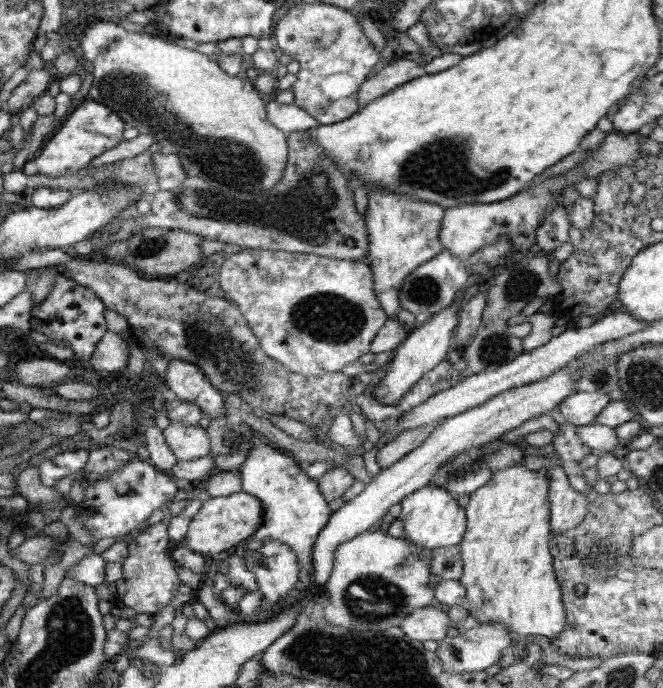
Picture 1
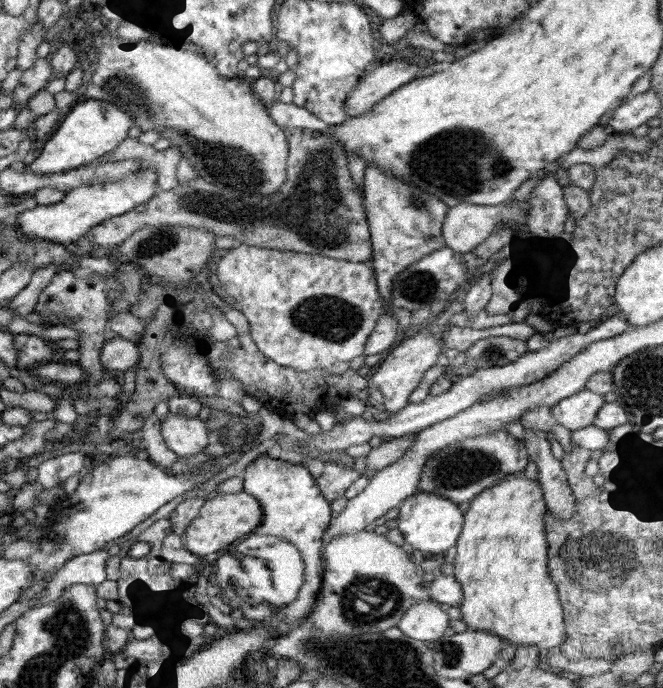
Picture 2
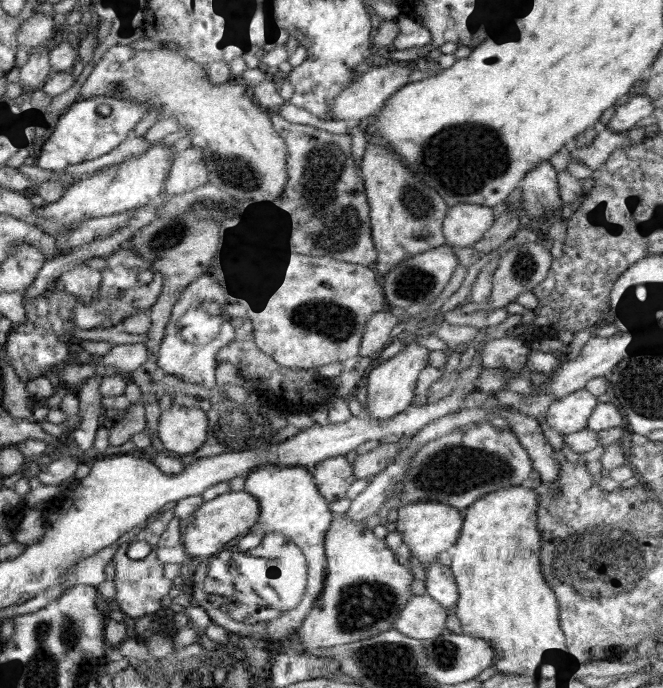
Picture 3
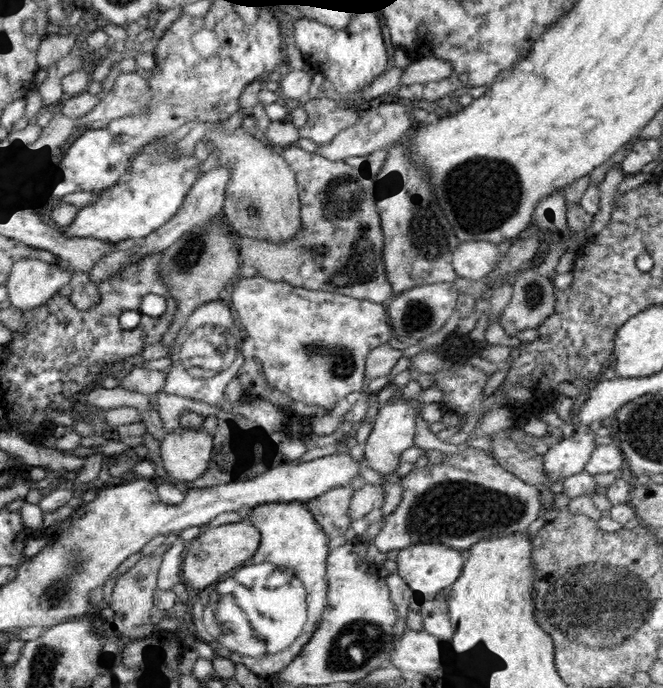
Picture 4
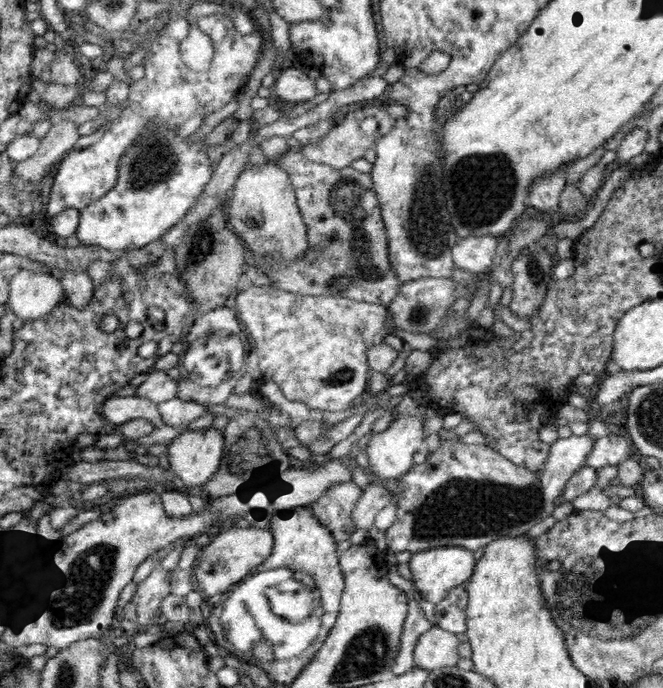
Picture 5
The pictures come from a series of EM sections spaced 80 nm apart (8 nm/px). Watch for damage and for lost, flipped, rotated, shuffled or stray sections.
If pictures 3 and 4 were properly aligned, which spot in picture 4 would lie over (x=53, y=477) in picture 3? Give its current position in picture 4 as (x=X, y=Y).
(x=56, y=502)

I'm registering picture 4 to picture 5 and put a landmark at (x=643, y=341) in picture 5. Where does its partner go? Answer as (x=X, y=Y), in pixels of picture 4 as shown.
(x=638, y=352)

